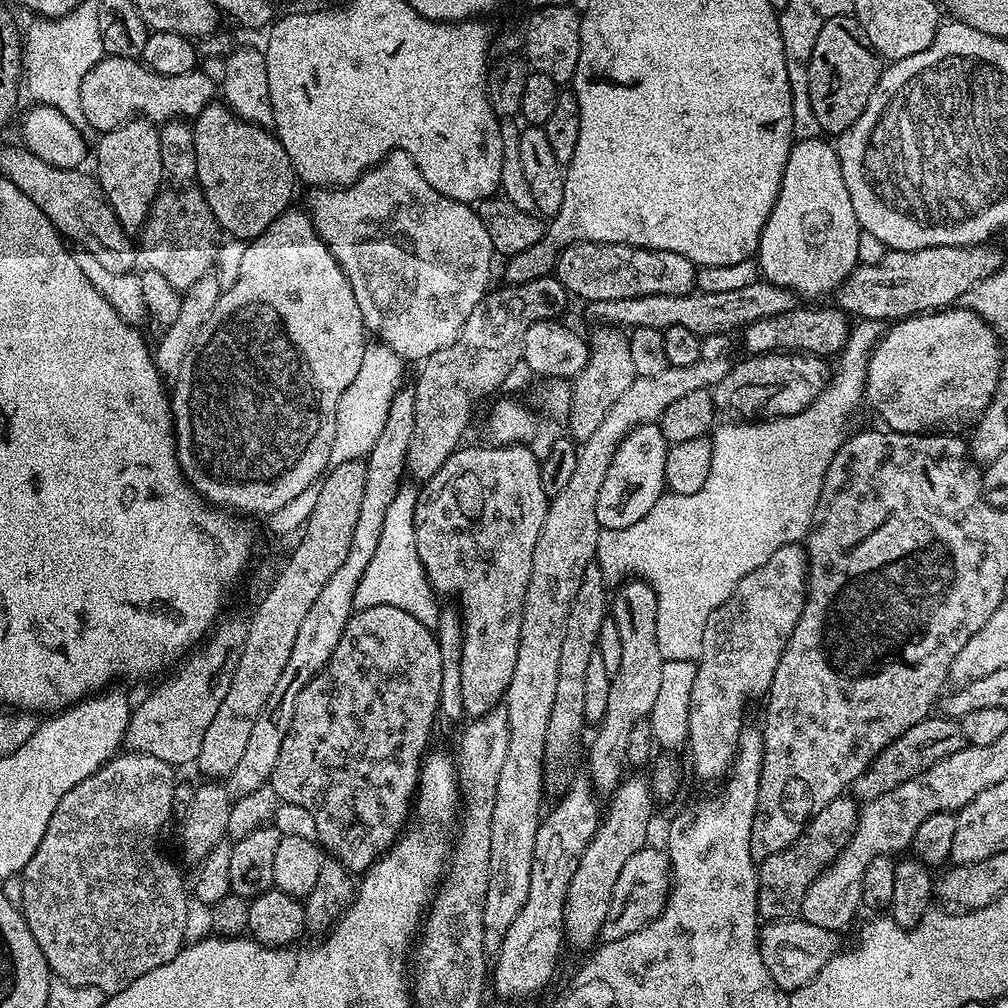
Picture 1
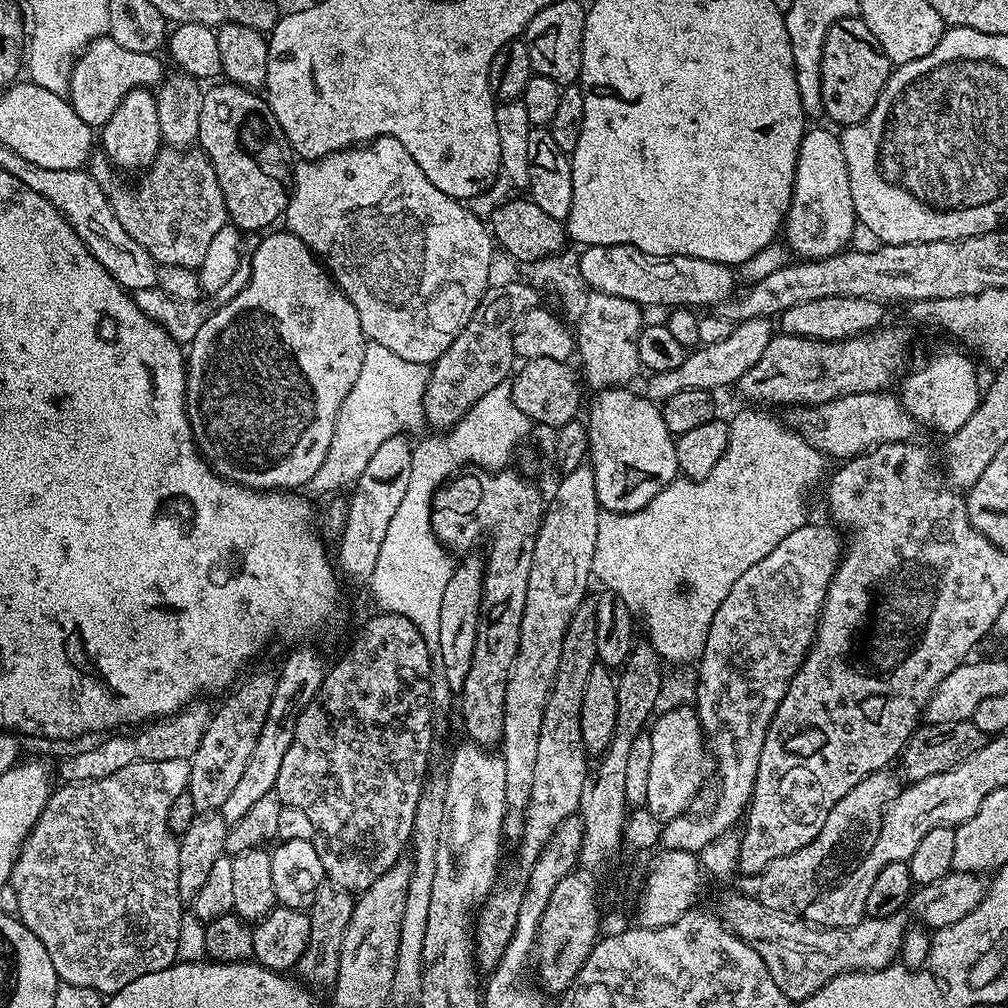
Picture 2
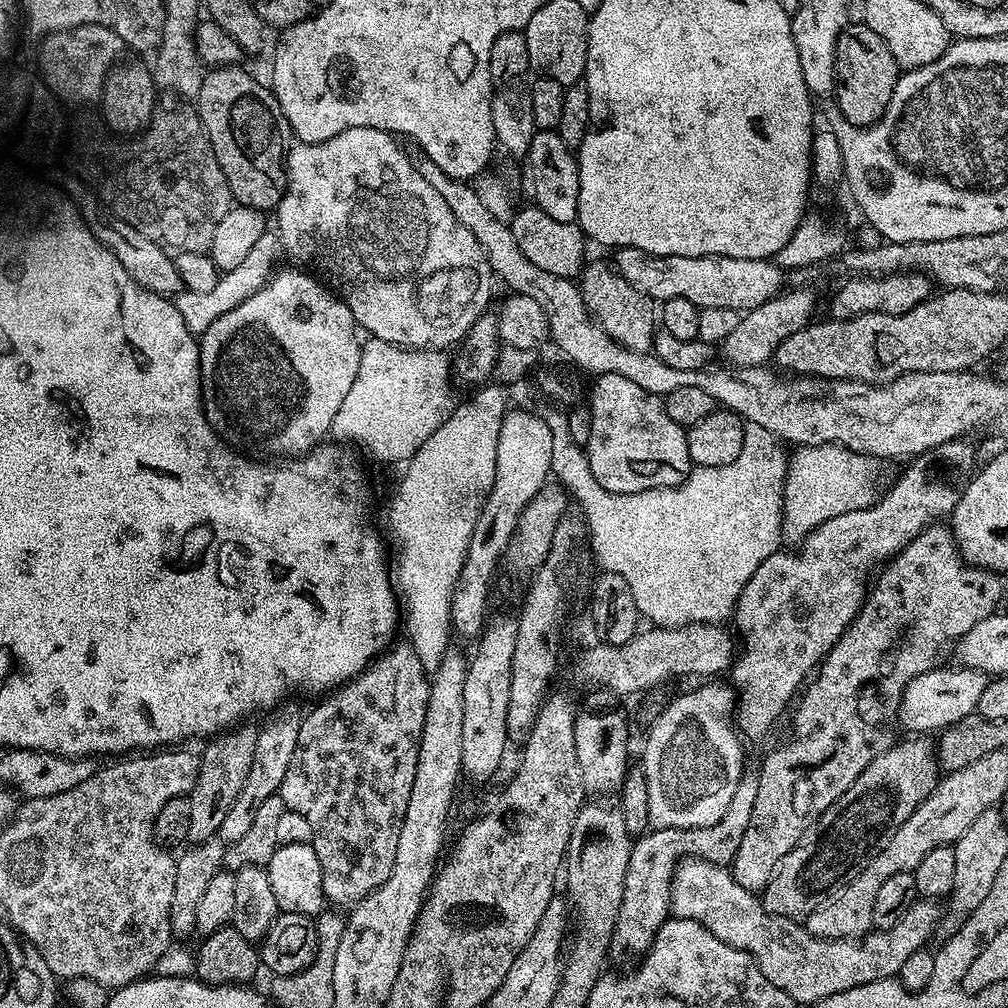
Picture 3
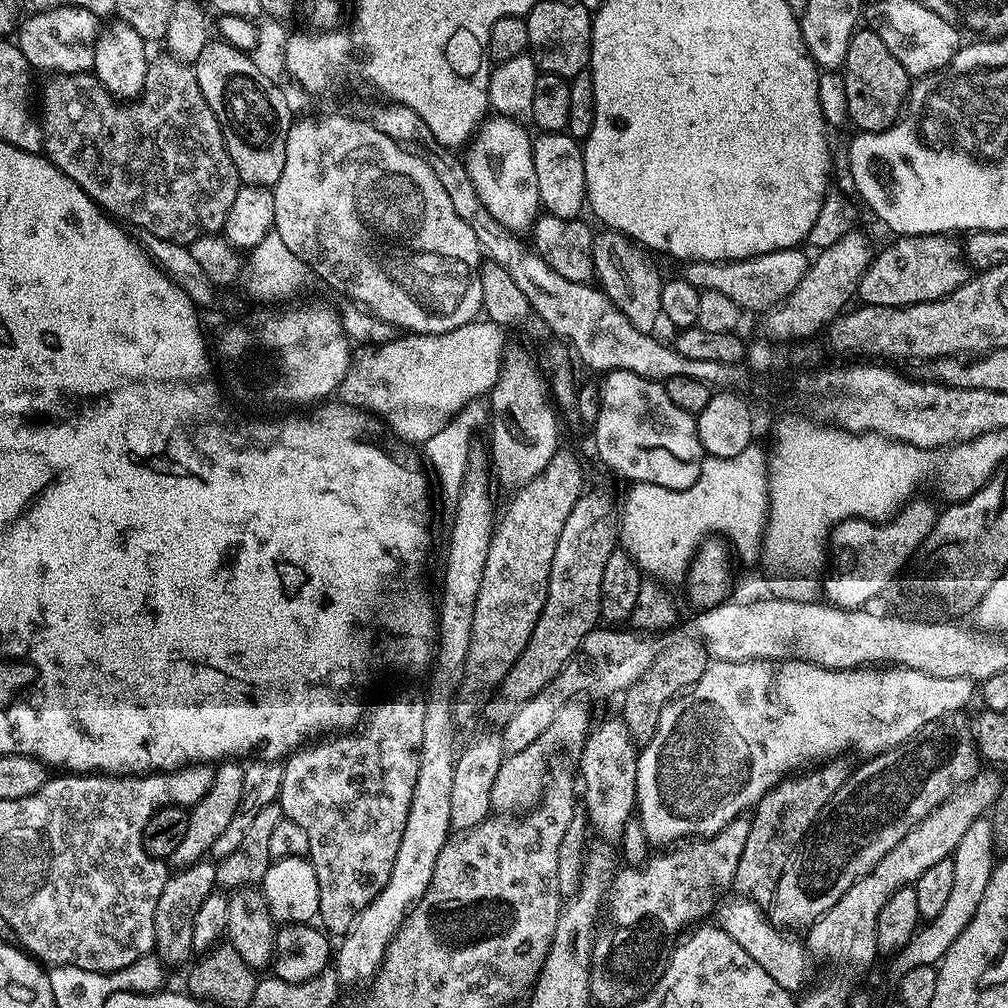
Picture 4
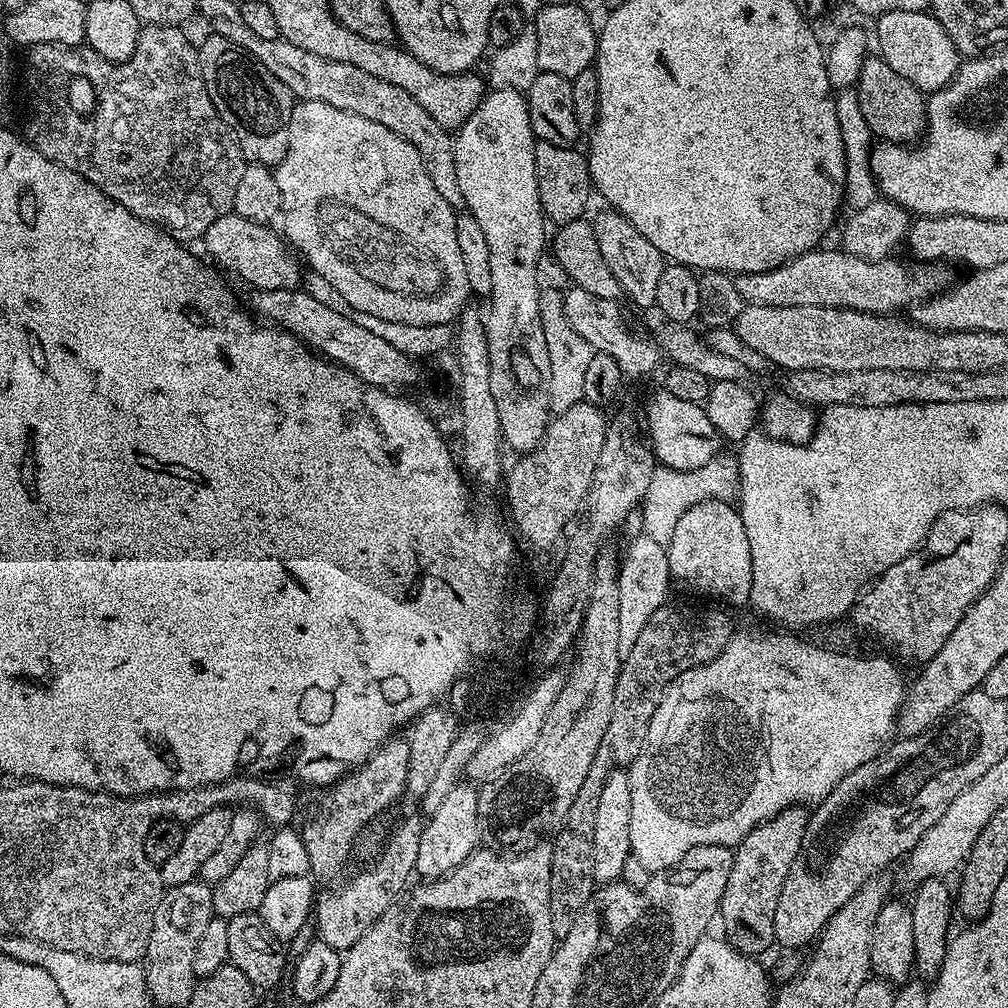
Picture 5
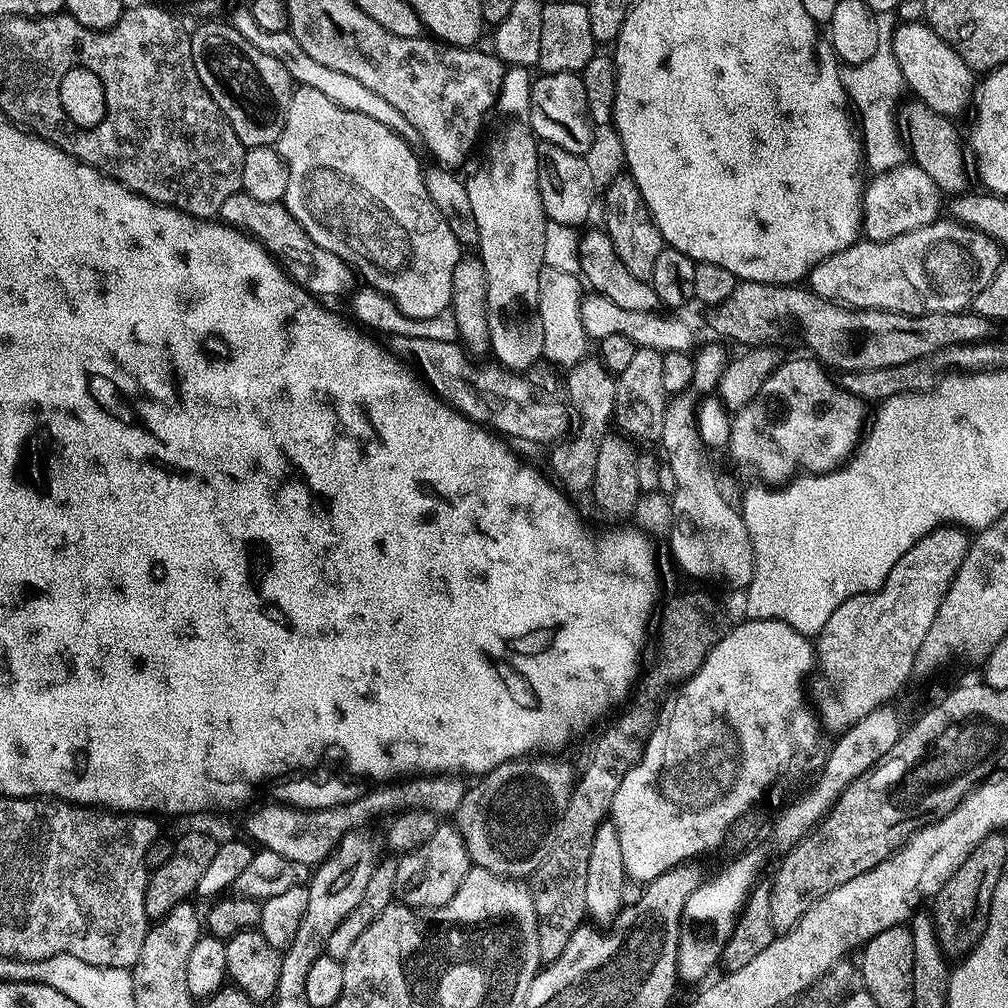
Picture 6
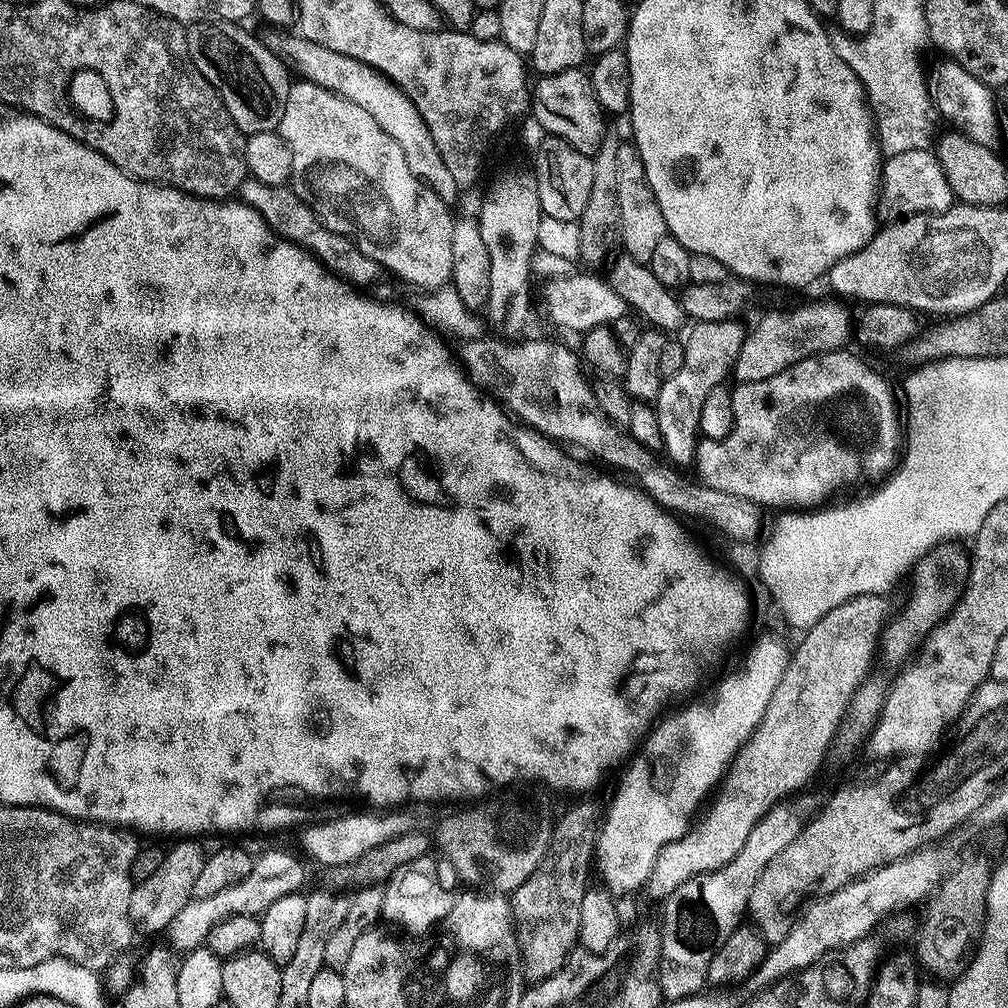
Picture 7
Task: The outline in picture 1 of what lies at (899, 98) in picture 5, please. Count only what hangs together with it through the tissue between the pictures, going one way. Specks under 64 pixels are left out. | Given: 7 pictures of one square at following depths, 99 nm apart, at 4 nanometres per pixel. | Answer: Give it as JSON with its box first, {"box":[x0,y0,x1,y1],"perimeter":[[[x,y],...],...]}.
{"box":[808,14,882,134],"perimeter":[[[845,14],[830,18],[826,26],[822,26],[822,34],[818,34],[818,42],[814,42],[814,54],[808,63],[808,81],[810,82],[810,104],[814,106],[814,114],[818,117],[821,133],[839,134],[844,132],[858,118],[869,111],[868,103],[876,96],[876,87],[880,85],[882,57],[873,48],[870,38],[856,21],[855,15]]]}

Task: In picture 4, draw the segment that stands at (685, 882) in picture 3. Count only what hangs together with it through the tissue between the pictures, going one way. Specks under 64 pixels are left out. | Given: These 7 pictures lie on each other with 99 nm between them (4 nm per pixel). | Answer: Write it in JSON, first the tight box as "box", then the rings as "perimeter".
{"box":[719,902,805,993],"perimeter":[[[751,902],[736,903],[740,904],[728,904],[724,909],[719,909],[719,927],[730,934],[730,938],[734,938],[734,942],[738,942],[738,946],[742,946],[742,950],[746,950],[746,954],[750,954],[750,958],[754,958],[754,962],[758,962],[758,966],[762,966],[762,970],[766,970],[766,974],[770,974],[770,978],[778,982],[778,986],[782,986],[787,992],[797,993],[804,980],[805,945],[801,941],[799,944],[796,938],[777,928],[765,913],[764,916],[760,913],[763,911],[757,905]]]}

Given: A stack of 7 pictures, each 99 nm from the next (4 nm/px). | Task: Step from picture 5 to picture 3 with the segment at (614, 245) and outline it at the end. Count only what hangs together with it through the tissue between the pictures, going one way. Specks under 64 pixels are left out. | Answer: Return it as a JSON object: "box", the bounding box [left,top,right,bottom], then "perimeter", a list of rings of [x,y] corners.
{"box":[578,260,658,352],"perimeter":[[[600,260],[593,264],[585,263],[578,287],[592,319],[610,339],[635,352],[648,352],[653,347],[653,335],[658,328],[658,316],[654,311],[653,301],[634,286],[630,286],[630,282],[626,282],[626,278],[622,278],[615,267],[608,265],[607,268]]]}

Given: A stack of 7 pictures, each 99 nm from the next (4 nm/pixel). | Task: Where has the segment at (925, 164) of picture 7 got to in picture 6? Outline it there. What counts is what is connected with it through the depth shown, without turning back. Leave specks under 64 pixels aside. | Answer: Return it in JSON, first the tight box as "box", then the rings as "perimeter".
{"box":[862,162,942,243],"perimeter":[[[914,162],[899,164],[889,172],[879,172],[862,192],[862,236],[865,240],[886,243],[907,232],[933,224],[942,212],[939,186]]]}

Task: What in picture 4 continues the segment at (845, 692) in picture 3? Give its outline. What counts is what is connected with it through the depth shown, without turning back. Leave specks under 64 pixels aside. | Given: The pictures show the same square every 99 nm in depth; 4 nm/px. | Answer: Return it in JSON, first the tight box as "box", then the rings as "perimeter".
{"box":[732,762,846,906],"perimeter":[[[828,762],[795,778],[781,780],[756,803],[750,816],[750,835],[746,846],[742,846],[742,858],[738,858],[738,870],[734,870],[732,879],[732,888],[740,895],[737,897],[757,906],[771,905],[774,890],[794,849],[812,831],[816,815],[842,787],[845,775],[846,768],[840,762]]]}

